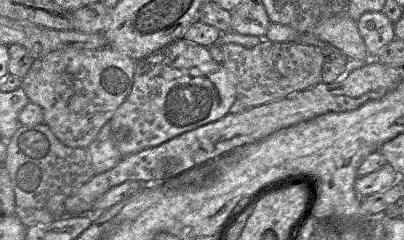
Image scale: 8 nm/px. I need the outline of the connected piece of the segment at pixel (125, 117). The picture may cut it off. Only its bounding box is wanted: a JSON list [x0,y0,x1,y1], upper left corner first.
[109,38,236,157]

